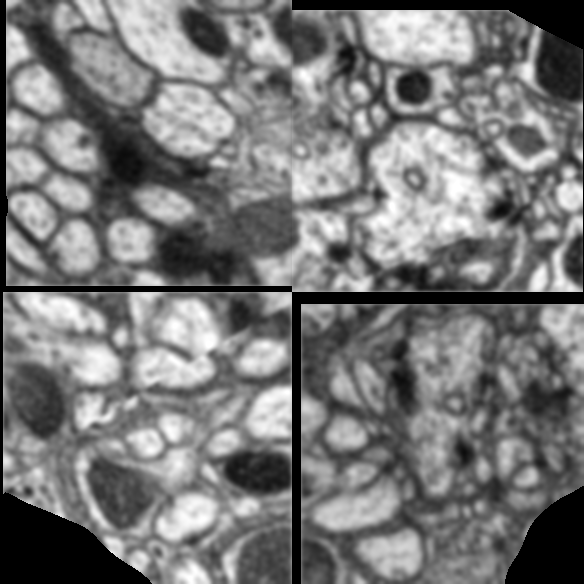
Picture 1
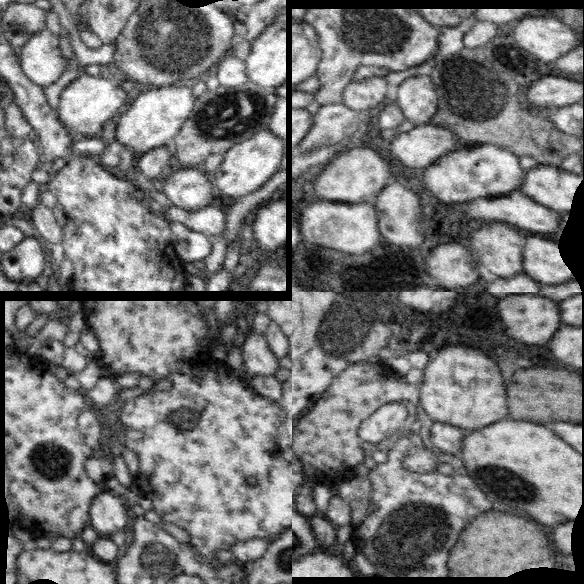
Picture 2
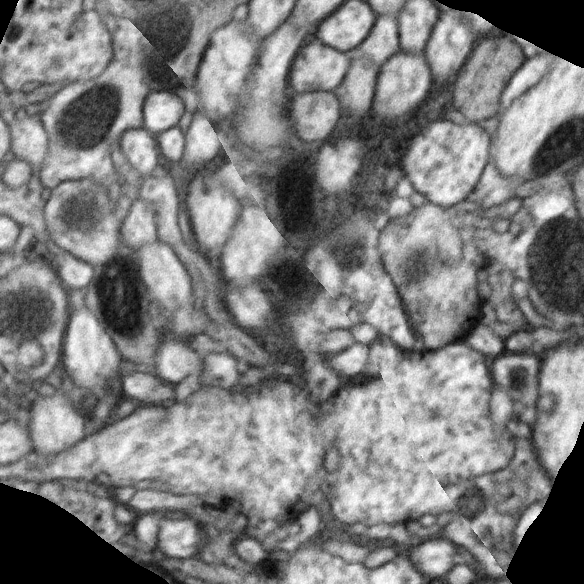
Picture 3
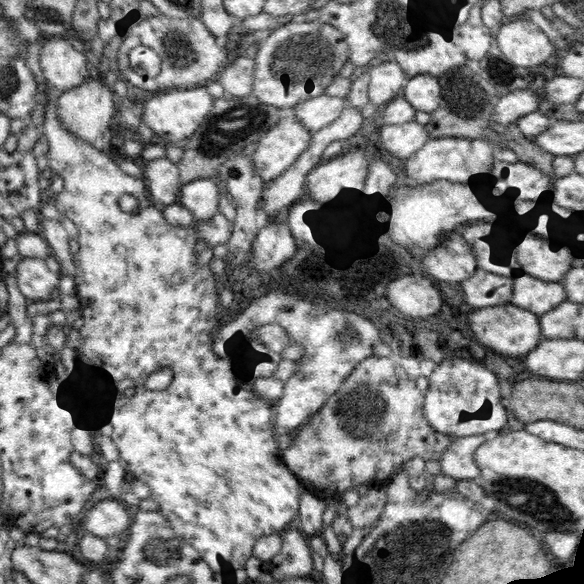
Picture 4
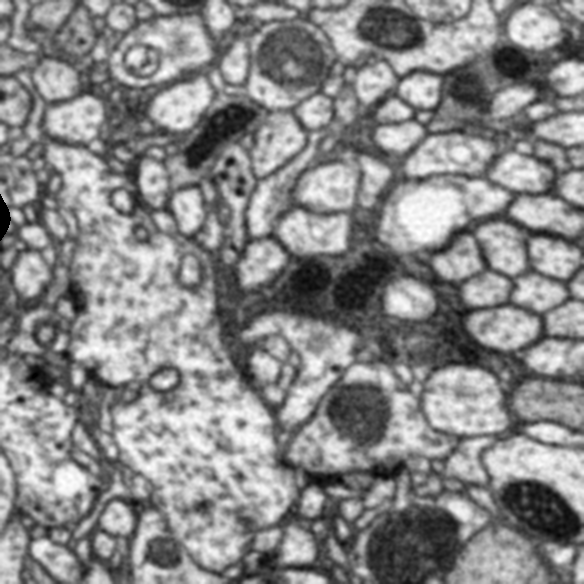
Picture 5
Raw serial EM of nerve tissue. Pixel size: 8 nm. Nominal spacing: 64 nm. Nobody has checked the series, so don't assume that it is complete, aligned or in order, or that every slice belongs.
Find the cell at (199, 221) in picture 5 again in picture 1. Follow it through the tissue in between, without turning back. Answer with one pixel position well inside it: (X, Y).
(343, 434)

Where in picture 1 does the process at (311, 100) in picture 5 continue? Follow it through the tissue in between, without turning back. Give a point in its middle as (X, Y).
(218, 445)

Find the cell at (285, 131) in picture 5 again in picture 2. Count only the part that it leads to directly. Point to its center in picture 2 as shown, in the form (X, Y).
(247, 166)

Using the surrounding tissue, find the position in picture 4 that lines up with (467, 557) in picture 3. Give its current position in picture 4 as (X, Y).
(117, 545)

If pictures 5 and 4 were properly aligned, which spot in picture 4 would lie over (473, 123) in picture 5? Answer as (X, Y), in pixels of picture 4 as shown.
(466, 130)

